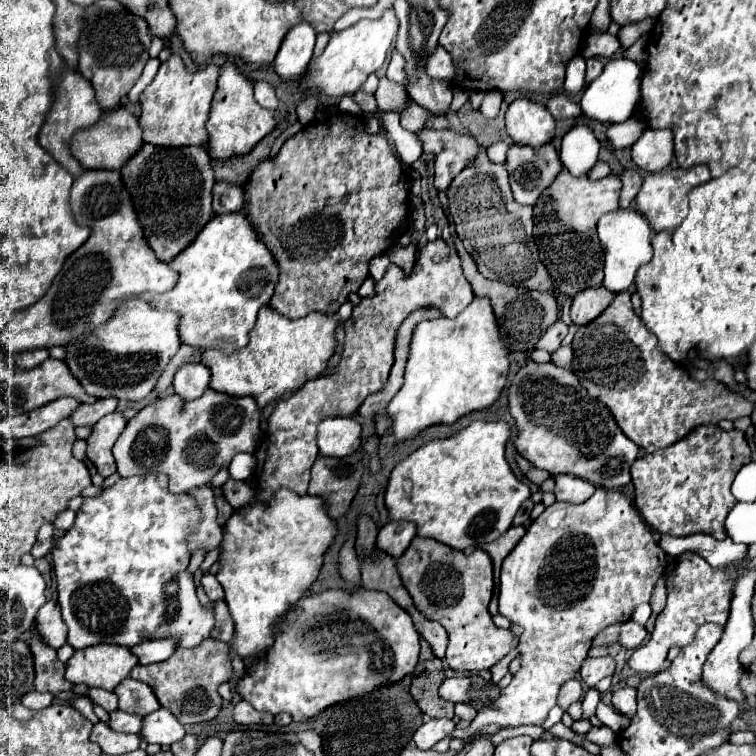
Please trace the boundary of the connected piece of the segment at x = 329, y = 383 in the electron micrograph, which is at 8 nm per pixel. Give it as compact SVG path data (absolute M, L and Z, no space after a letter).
M442 238L428 242L418 258L410 276L404 276L396 264L390 264L384 278L376 282L376 296L364 298L360 306L354 308L352 316L344 322L344 350L342 358L328 378L308 380L290 398L278 400L274 412L268 418L266 442L268 450L262 460L258 460L258 476L254 476L254 486L258 498L268 502L274 492L288 488L294 494L306 494L310 482L310 470L318 458L316 428L326 418L348 418L354 416L366 396L378 392L390 374L394 362L394 336L400 322L414 310L424 306L436 306L444 316L460 314L474 300L472 288L462 274L460 258L456 250L448 248Z

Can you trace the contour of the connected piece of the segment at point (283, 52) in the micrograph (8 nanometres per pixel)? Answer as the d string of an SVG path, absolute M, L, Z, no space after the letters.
M300 22L298 26L294 26L286 34L286 38L274 58L274 72L282 80L302 78L312 60L314 42L316 42L316 32L310 24Z

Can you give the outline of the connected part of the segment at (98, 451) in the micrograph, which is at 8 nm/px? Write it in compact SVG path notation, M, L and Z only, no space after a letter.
M112 412L92 428L92 436L88 438L88 458L98 468L98 474L104 478L116 472L112 446L114 446L114 440L122 434L124 426L126 426L124 416L120 412Z

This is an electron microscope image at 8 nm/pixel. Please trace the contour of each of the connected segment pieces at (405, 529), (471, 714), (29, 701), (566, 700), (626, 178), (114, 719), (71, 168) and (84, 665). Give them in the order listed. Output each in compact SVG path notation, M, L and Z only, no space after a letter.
M408 520L388 522L386 526L380 528L376 546L382 548L384 552L390 552L394 558L400 558L400 554L404 554L414 536L416 536L416 524Z
M454 704L456 708L456 716L460 720L466 720L466 722L472 722L476 718L476 710L470 706L470 704Z
M32 690L32 692L28 692L28 696L22 698L22 704L24 704L26 708L30 708L30 710L42 710L42 708L50 706L52 700L54 700L52 694L46 694L46 692L42 694L42 692L38 692L38 690Z
M568 680L562 688L560 688L560 694L558 694L558 704L566 710L572 702L576 700L582 700L582 684L578 680Z
M622 170L620 174L620 182L622 182L622 192L620 192L620 208L628 208L632 206L632 200L636 198L640 186L642 186L642 176L636 170Z
M112 712L110 714L110 722L108 726L116 732L130 732L130 734L140 734L142 730L142 718L136 714L128 714L128 712Z
M64 68L62 76L56 80L56 102L52 106L52 110L48 112L38 140L40 144L44 144L44 148L72 174L72 176L80 176L84 172L88 172L86 168L82 168L82 164L72 156L70 152L70 140L76 134L76 130L84 130L90 128L92 124L96 124L96 120L102 116L102 110L94 98L94 90L92 84L80 74L80 72L72 72L68 68Z
M98 644L94 648L74 652L74 656L66 662L66 678L72 684L114 690L130 676L130 670L136 664L138 660L128 648Z

